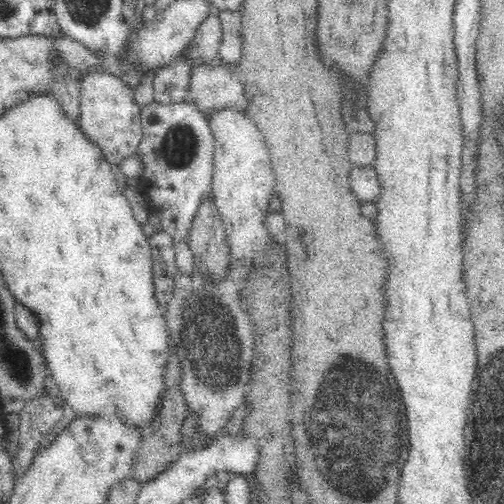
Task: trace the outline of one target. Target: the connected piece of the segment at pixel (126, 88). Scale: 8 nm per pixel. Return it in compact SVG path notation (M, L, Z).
M107 70L86 73L79 81L81 90L80 131L86 139L96 143L108 164L122 164L137 153L142 129L140 105L134 101L133 88Z

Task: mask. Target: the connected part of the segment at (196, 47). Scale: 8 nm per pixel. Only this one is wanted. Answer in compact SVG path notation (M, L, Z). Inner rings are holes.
M210 9L209 16L197 29L193 45L189 48L189 56L195 62L209 62L217 60L219 46L222 42L223 31L218 11Z

